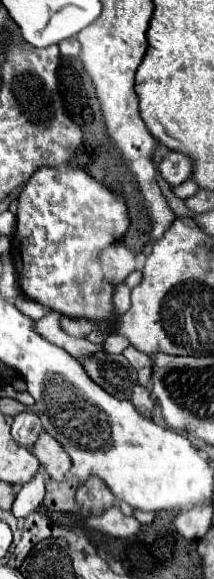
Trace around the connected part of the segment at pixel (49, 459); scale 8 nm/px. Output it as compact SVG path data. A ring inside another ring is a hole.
M49 433L39 435L39 439L33 447L33 455L39 459L39 463L49 473L51 479L61 481L67 477L67 473L71 469L71 457Z

